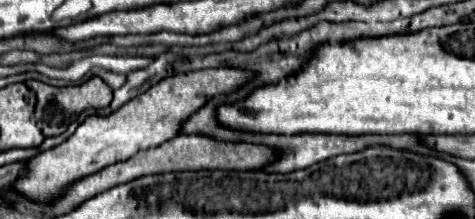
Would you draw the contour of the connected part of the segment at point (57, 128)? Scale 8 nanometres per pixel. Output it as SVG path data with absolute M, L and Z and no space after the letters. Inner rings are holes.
M92 77L86 83L76 87L52 87L42 81L26 81L26 87L32 89L38 97L38 103L34 109L34 123L44 133L44 137L64 133L74 115L80 115L86 109L104 109L112 101L112 89L100 77Z

